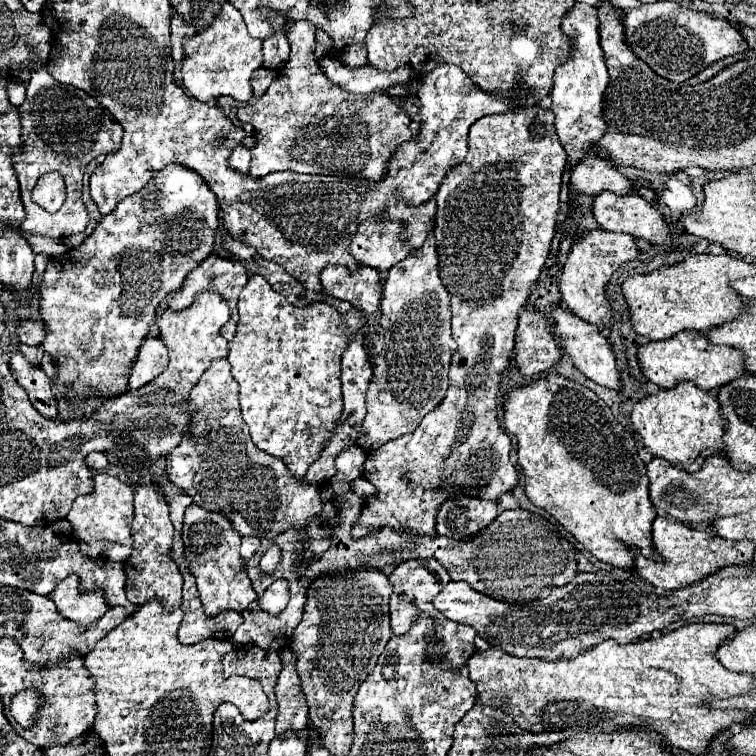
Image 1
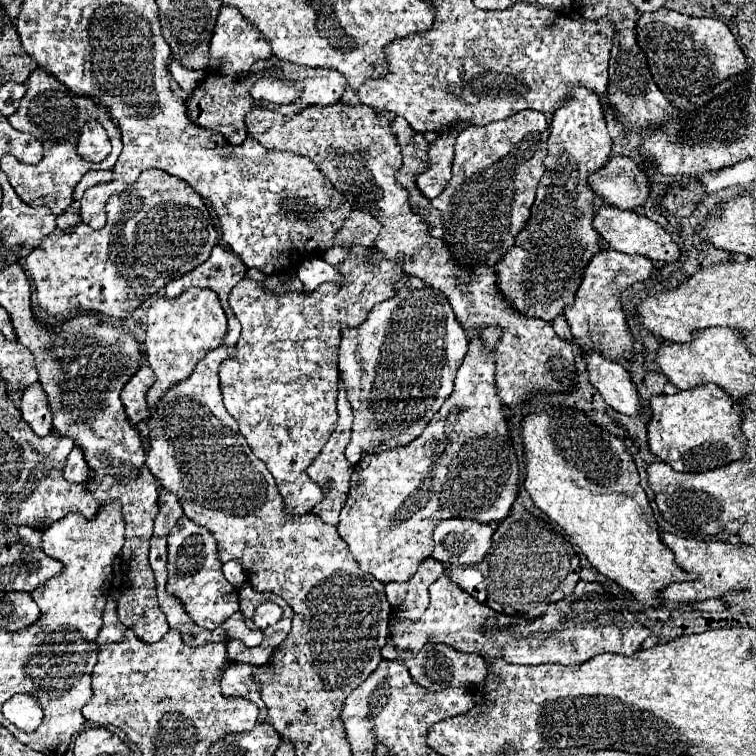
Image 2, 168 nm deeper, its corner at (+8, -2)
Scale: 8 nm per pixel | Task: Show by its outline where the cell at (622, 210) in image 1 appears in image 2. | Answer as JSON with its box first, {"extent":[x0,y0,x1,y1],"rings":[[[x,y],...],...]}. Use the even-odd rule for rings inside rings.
{"extent":[594,207,680,263],"rings":[[[602,207],[598,215],[594,217],[594,227],[600,231],[602,239],[608,243],[608,247],[620,251],[620,253],[630,253],[630,255],[642,255],[652,261],[664,261],[672,263],[680,259],[680,249],[672,241],[670,233],[664,231],[658,223],[650,221],[648,217],[638,215],[636,211],[626,211],[618,207]]]}

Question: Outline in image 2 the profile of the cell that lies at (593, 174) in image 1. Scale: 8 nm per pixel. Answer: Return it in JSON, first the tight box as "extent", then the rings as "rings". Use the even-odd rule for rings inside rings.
{"extent":[592,157,650,211],"rings":[[[612,157],[606,167],[592,175],[596,195],[608,199],[618,209],[634,211],[642,207],[650,195],[648,173],[630,157]]]}

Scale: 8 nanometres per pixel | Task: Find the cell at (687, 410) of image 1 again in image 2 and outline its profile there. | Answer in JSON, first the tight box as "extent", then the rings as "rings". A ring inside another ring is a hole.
{"extent":[648,383,748,471],"rings":[[[706,383],[694,389],[678,391],[674,395],[656,395],[650,399],[652,405],[652,421],[648,423],[648,443],[650,451],[664,463],[672,465],[676,471],[708,471],[732,461],[740,461],[748,457],[748,439],[742,433],[742,407],[734,401],[726,391],[716,387],[714,383]]]}

